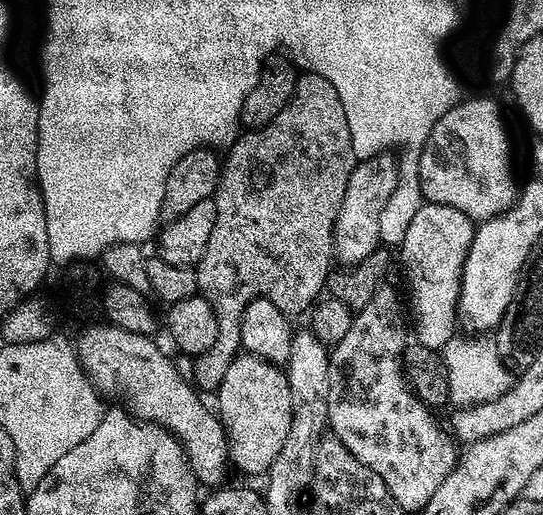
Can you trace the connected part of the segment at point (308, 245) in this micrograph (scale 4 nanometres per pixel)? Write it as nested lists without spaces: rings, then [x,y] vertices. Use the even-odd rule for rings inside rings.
[[[300,74],[295,81],[295,92],[291,94],[291,99],[283,106],[281,113],[277,113],[277,117],[273,117],[273,121],[269,121],[263,127],[256,127],[243,134],[240,134],[235,142],[230,144],[229,150],[226,152],[226,154],[228,153],[227,159],[225,155],[222,160],[219,186],[216,187],[213,196],[217,209],[217,221],[213,221],[213,233],[209,233],[209,245],[205,249],[203,259],[195,267],[195,276],[199,286],[198,294],[207,299],[209,305],[213,305],[213,313],[217,313],[217,341],[213,341],[213,345],[194,360],[195,375],[193,374],[193,379],[204,392],[211,391],[211,393],[218,392],[229,365],[235,360],[236,355],[240,354],[241,317],[245,313],[249,301],[260,297],[268,299],[273,301],[273,305],[277,305],[277,309],[286,311],[288,316],[296,317],[295,315],[301,314],[303,310],[306,312],[324,294],[327,278],[331,276],[333,264],[336,262],[335,222],[345,197],[345,185],[349,185],[349,177],[357,162],[353,153],[353,141],[349,133],[349,121],[345,117],[341,97],[337,97],[337,89],[333,89],[333,85],[329,85],[329,81],[325,81],[325,77],[320,75]]]

